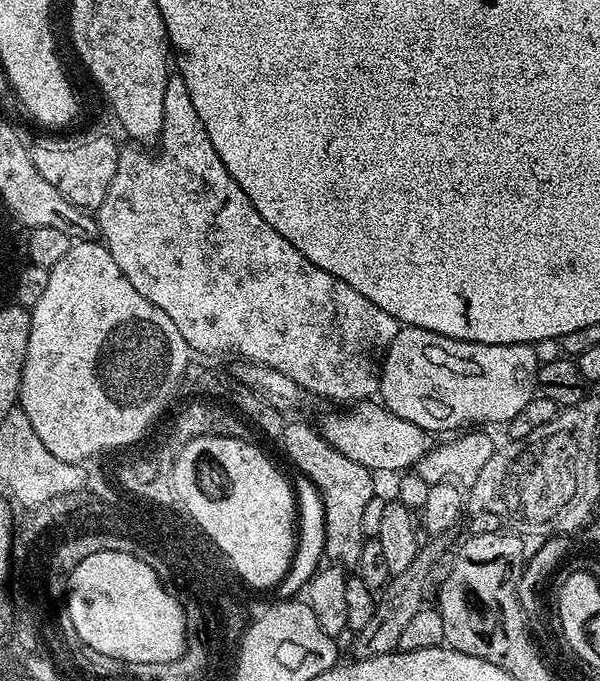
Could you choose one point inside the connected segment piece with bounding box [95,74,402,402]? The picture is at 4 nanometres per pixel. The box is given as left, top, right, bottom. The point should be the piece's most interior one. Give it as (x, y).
(184, 234)

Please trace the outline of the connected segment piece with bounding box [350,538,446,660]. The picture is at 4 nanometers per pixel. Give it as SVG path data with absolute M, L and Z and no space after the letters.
M432 538L427 541L429 544L421 543L420 549L416 551L414 562L410 562L410 566L402 570L402 574L392 576L390 581L380 589L374 618L370 618L370 623L362 631L355 633L355 640L350 651L355 659L369 660L400 648L402 630L406 630L410 618L414 618L414 614L418 614L418 610L425 603L424 592L429 591L430 570L434 562L445 555L446 548L442 541L443 539L440 538Z

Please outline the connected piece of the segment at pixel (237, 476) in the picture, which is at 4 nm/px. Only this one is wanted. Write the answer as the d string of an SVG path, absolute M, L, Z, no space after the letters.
M205 434L196 436L190 442L186 443L182 448L182 452L178 454L178 480L181 487L180 496L187 502L188 508L194 509L194 514L201 519L205 530L212 532L212 536L216 540L220 540L220 545L227 550L228 555L237 562L237 567L245 574L245 577L250 581L249 589L256 590L257 588L275 589L280 580L286 575L288 568L291 566L292 554L296 548L297 535L297 512L296 512L296 497L293 495L293 485L290 483L289 477L284 477L278 469L272 465L272 460L260 448L255 448L248 440L239 440L236 436L212 436L213 434Z

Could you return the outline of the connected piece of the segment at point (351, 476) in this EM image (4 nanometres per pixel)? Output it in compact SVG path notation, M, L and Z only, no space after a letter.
M285 423L282 444L285 454L297 468L295 471L308 478L320 491L326 520L325 557L345 570L355 569L366 541L362 514L366 510L366 502L370 502L374 494L373 473L366 466L358 466L358 462L346 458L346 454L334 450L334 446L330 446L330 442L326 442L313 425L311 428L308 424Z

